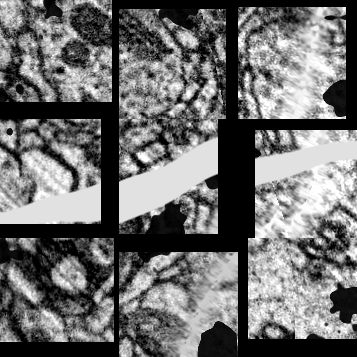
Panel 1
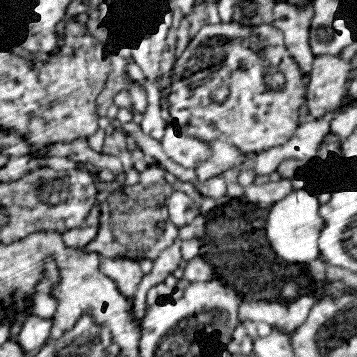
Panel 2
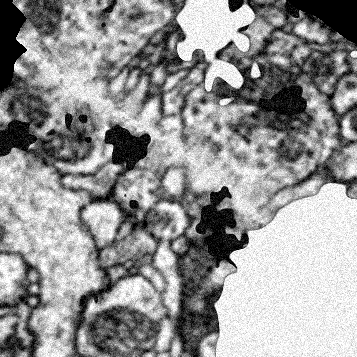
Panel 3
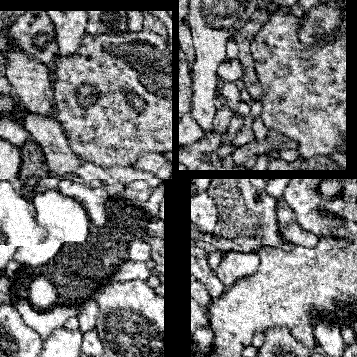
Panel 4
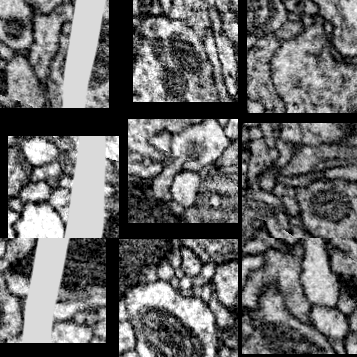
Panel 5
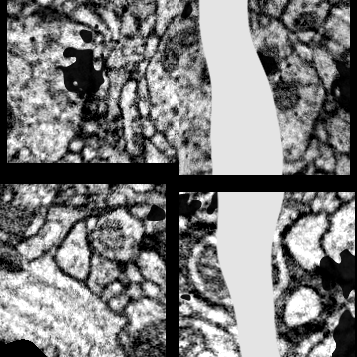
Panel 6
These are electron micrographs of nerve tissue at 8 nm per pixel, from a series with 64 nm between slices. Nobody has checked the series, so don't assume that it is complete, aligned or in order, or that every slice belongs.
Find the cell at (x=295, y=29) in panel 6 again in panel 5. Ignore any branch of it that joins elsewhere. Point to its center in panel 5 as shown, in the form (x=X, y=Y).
(x=7, y=19)

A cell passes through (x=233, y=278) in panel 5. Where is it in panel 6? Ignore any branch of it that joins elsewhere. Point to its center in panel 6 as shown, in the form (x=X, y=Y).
(x=73, y=258)

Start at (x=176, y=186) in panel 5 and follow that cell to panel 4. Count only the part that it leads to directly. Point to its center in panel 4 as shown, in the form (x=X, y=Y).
(x=200, y=210)

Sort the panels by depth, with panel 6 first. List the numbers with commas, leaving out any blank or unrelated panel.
6, 1, 3, 4, 2, 5

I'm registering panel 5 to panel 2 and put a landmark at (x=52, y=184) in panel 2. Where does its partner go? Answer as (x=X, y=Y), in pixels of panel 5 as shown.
(x=331, y=196)

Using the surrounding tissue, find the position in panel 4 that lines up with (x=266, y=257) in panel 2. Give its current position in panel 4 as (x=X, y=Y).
(x=64, y=258)

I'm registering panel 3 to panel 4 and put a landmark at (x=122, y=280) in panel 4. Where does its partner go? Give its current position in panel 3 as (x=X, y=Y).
(x=160, y=292)

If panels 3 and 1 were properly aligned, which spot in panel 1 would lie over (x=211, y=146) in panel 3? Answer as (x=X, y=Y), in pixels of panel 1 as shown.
(x=133, y=108)

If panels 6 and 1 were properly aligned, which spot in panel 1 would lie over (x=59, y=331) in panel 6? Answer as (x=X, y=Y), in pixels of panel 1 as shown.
(x=266, y=311)

